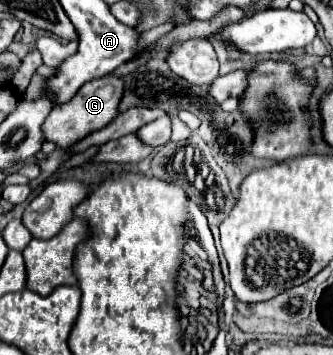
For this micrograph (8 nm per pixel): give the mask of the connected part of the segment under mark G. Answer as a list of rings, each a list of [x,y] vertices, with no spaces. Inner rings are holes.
[[[111,75],[93,79],[89,83],[85,83],[69,103],[63,105],[53,105],[51,113],[47,115],[45,123],[43,123],[43,139],[55,143],[61,149],[69,149],[73,147],[73,143],[85,139],[87,135],[91,135],[93,131],[99,131],[101,127],[105,127],[115,115],[117,115],[117,105],[123,97],[123,81]]]

